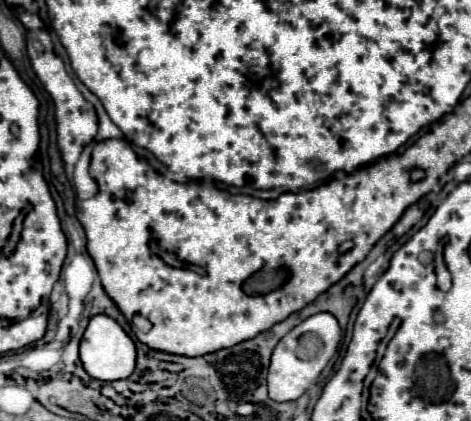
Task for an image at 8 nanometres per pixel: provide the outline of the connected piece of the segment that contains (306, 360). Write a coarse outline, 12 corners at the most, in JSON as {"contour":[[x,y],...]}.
{"contour":[[331,313],[301,321],[273,349],[269,397],[299,399],[337,351]]}

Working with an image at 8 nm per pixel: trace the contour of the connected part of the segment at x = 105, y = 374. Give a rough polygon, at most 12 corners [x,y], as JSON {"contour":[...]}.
{"contour":[[109,315],[91,317],[79,355],[101,381],[127,379],[137,351]]}

